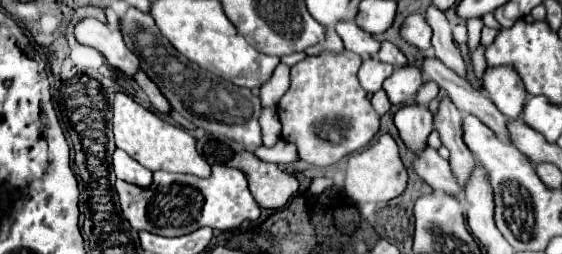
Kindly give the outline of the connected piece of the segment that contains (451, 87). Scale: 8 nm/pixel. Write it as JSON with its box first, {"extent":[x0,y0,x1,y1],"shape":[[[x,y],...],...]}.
{"extent":[424,57,512,143],"shape":[[[434,57],[424,59],[424,75],[436,81],[440,89],[444,89],[450,95],[450,99],[462,113],[476,115],[486,127],[490,127],[496,133],[498,139],[512,143],[508,131],[508,119],[496,109],[496,105],[482,91],[474,89],[466,79],[452,73],[452,69],[444,67],[444,63],[440,63]]]}

